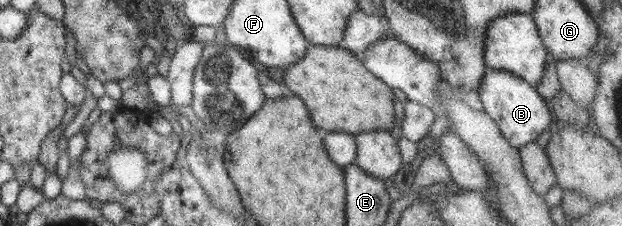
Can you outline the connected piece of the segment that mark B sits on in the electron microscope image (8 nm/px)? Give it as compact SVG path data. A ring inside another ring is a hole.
M487 69L481 84L477 87L477 92L483 104L482 112L497 124L505 141L515 148L535 142L551 122L551 115L544 99L541 99L535 88L519 77L500 70Z

